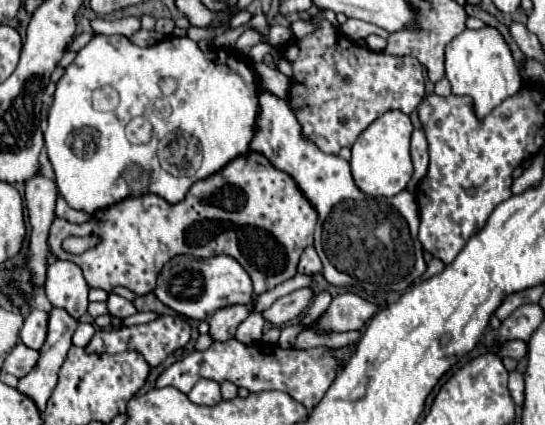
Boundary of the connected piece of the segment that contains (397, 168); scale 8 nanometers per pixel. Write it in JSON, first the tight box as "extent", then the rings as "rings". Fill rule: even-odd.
{"extent":[352,111,412,197],"rings":[[[386,111],[378,117],[368,129],[360,133],[352,145],[352,177],[360,191],[374,197],[394,197],[400,193],[412,177],[412,159],[410,159],[410,135],[412,121],[402,111]]]}

